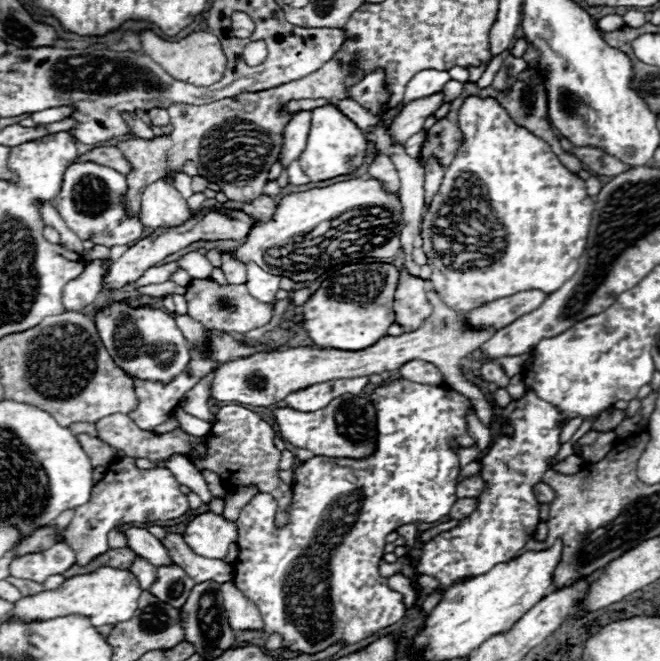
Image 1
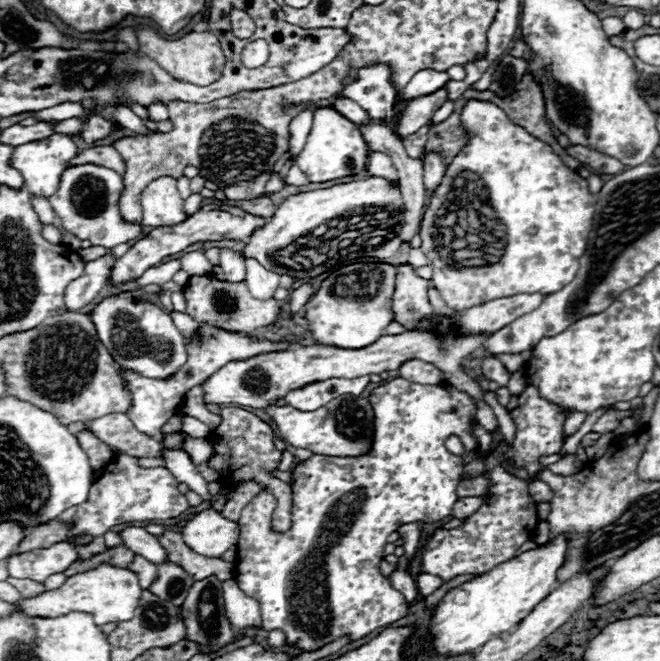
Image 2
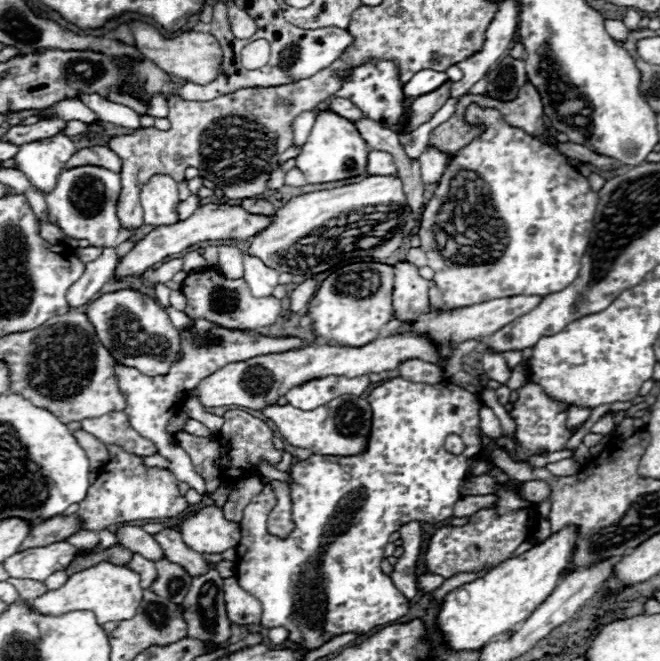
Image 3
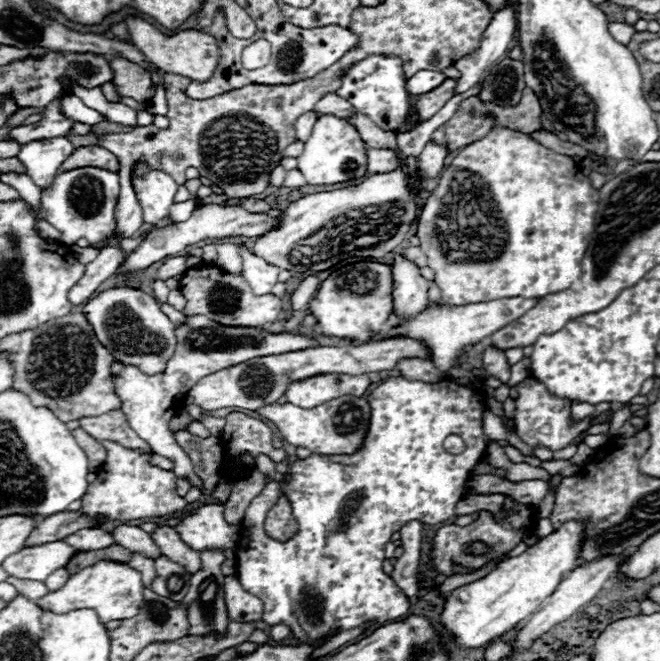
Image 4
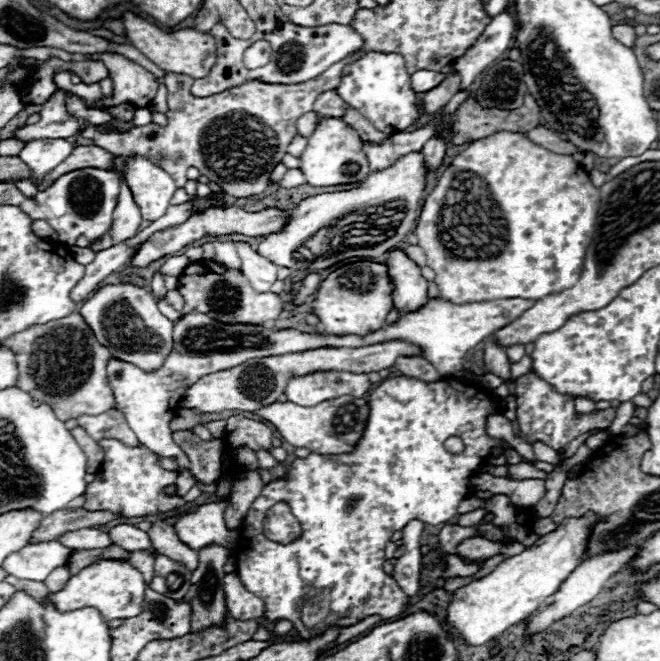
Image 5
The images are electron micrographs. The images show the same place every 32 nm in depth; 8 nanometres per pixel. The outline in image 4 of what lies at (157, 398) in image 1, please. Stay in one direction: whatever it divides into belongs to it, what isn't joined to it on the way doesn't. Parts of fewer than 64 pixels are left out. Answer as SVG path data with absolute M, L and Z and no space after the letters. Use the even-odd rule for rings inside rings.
M188 316L186 324L176 328L176 334L178 334L176 356L172 356L172 362L168 362L168 366L162 374L148 376L134 366L124 366L120 362L114 362L112 376L116 382L116 394L120 394L120 400L122 400L122 412L126 414L132 430L136 430L136 434L140 434L140 438L146 438L146 442L152 446L152 450L156 454L172 460L172 464L174 464L172 472L176 474L176 478L186 478L192 486L202 490L204 482L194 474L188 454L176 444L174 434L168 430L168 422L182 408L186 392L204 376L214 374L232 364L240 364L240 362L246 362L246 360L258 358L258 356L284 354L284 352L312 348L318 342L312 338L306 338L306 336L298 336L298 334L268 334L258 328L218 326L216 322L212 322L208 318L192 318L192 316Z

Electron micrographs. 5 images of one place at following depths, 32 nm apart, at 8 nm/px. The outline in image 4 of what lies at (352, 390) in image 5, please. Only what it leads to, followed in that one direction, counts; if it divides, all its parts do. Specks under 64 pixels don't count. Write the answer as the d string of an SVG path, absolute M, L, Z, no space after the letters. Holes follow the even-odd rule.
M326 374L292 384L286 390L286 398L294 406L314 408L328 400L340 398L344 394L352 394L360 398L368 390L368 386L370 380L364 374L360 378L348 378L346 374Z

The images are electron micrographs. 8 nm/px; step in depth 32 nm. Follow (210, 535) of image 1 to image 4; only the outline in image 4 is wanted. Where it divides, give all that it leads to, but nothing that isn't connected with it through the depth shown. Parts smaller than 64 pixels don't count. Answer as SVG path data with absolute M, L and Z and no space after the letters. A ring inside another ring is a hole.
M208 504L202 506L200 512L186 516L178 526L176 532L180 534L182 542L186 542L192 550L228 550L234 548L240 540L240 528L230 526L224 520L224 506Z

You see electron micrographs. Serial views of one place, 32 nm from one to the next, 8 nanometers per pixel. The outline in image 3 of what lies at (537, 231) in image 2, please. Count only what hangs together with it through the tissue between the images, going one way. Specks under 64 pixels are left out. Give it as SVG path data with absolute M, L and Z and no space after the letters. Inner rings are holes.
M470 104L464 118L468 124L484 124L484 132L464 146L446 166L434 196L424 206L418 228L420 248L428 256L428 266L434 270L432 280L442 292L446 306L466 308L516 294L546 296L562 290L580 272L580 258L590 240L598 194L590 190L588 178L572 168L562 154L524 130L500 122L496 108Z

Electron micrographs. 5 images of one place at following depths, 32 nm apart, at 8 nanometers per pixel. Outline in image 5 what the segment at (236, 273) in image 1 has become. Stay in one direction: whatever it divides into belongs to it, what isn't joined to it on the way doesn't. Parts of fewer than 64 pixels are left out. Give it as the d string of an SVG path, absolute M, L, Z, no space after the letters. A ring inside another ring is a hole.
M214 242L218 254L216 254L216 262L226 266L228 270L240 270L240 258L236 252L236 246L232 242Z

